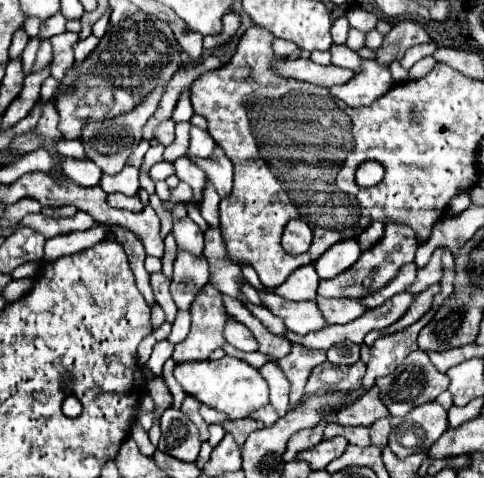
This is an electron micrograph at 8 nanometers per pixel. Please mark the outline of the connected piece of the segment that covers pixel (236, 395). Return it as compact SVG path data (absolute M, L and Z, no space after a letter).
M223 356L221 360L203 360L203 362L185 362L177 364L175 378L187 390L189 396L197 398L201 404L215 408L227 416L227 420L243 420L251 412L269 404L269 388L265 378L257 368L247 362L231 356Z

